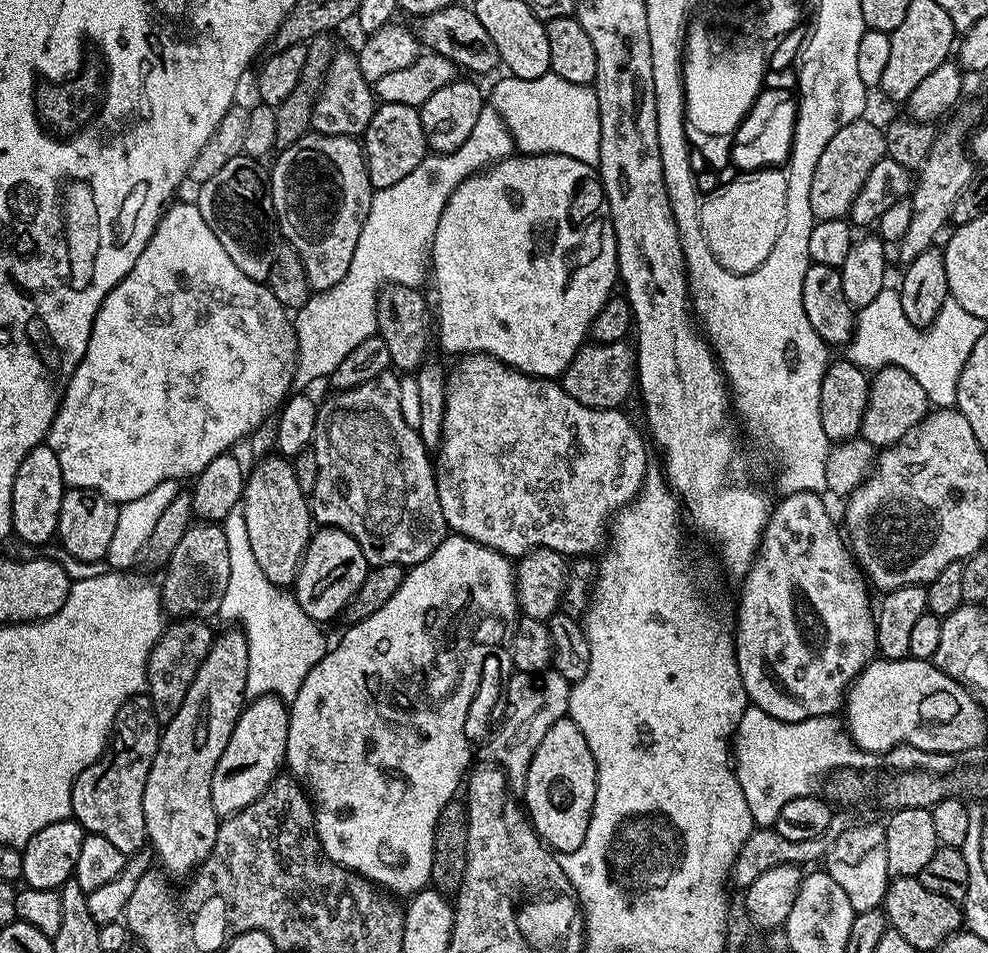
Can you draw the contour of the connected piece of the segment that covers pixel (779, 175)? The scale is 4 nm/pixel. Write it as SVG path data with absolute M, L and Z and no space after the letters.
M778 168L755 169L726 183L700 203L699 220L703 238L715 260L732 273L756 272L769 257L781 236L786 220L787 173Z

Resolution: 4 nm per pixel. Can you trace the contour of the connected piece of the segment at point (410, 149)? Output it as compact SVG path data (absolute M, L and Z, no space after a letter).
M380 104L370 118L370 126L366 126L362 147L373 189L389 188L394 186L394 182L406 178L406 174L418 167L430 152L419 108Z

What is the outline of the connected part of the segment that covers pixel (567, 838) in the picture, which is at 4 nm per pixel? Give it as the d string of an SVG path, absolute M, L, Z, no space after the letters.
M567 718L554 722L554 726L546 730L546 738L540 740L538 750L534 750L526 774L522 804L527 819L549 848L560 854L573 852L582 846L582 838L586 838L595 793L596 759L590 754L582 730Z

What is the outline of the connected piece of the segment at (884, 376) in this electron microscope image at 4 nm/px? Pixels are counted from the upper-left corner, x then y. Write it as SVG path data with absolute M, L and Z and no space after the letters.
M881 368L871 377L868 385L866 414L862 418L860 436L883 450L892 444L899 444L908 433L913 432L930 411L930 401L926 390L918 386L918 381L910 378L901 368Z

